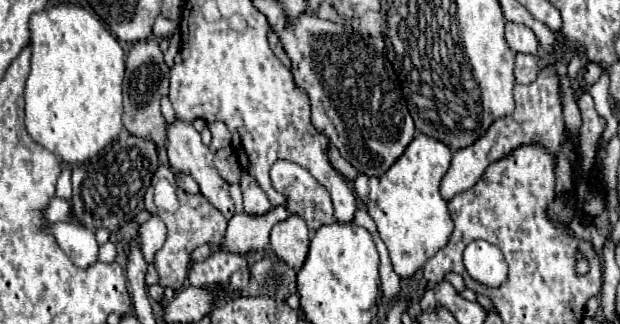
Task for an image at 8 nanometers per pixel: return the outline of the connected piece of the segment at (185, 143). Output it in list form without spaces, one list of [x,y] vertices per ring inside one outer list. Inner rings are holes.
[[[174,120],[174,122],[166,124],[166,142],[168,142],[166,152],[168,152],[170,166],[176,172],[190,174],[198,182],[202,194],[210,200],[210,204],[216,206],[224,214],[226,220],[230,220],[236,214],[236,210],[234,210],[234,202],[230,200],[230,194],[228,194],[228,184],[216,172],[216,168],[214,168],[214,152],[208,146],[202,144],[200,134],[194,130],[194,126],[184,122],[184,120]]]

